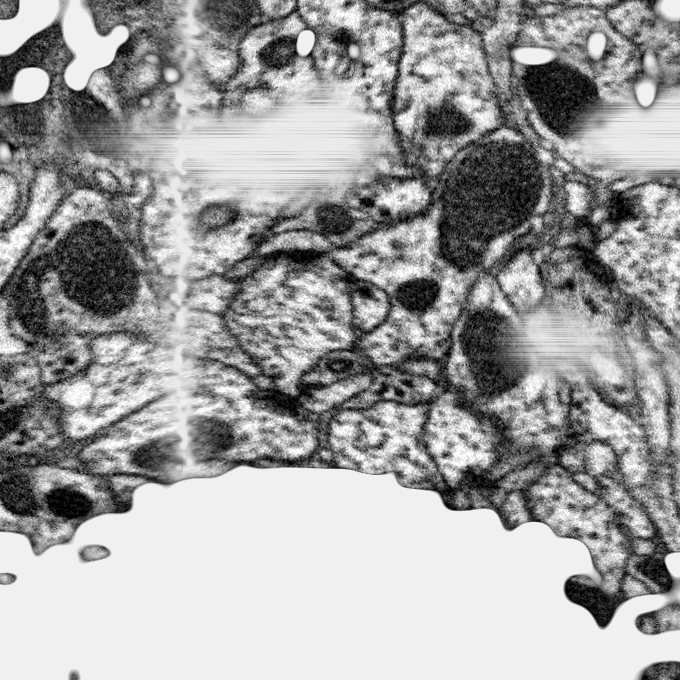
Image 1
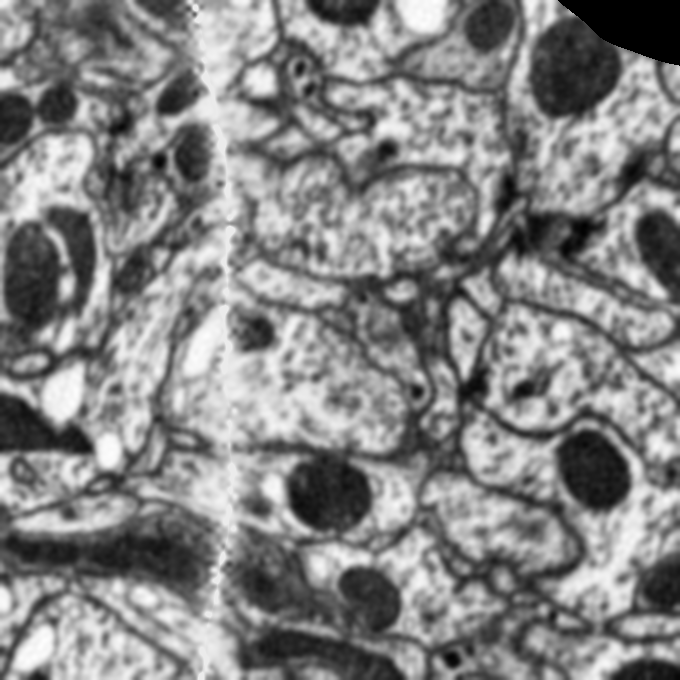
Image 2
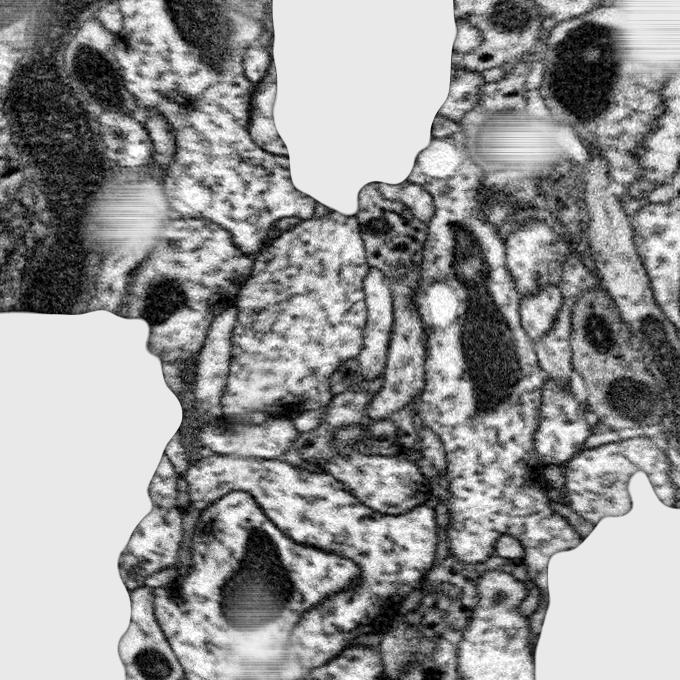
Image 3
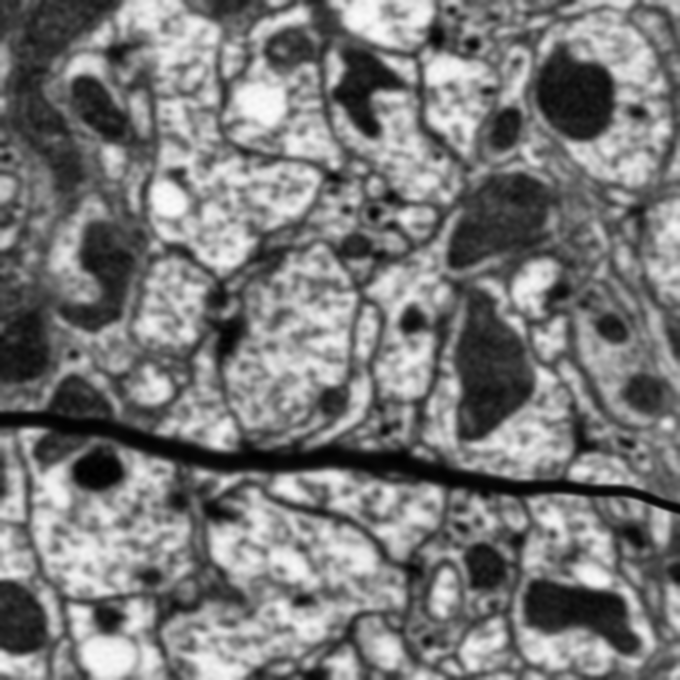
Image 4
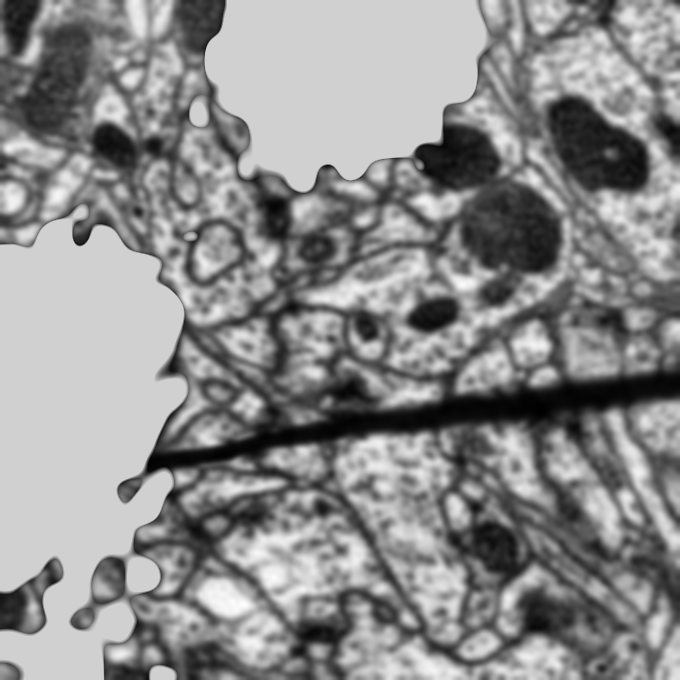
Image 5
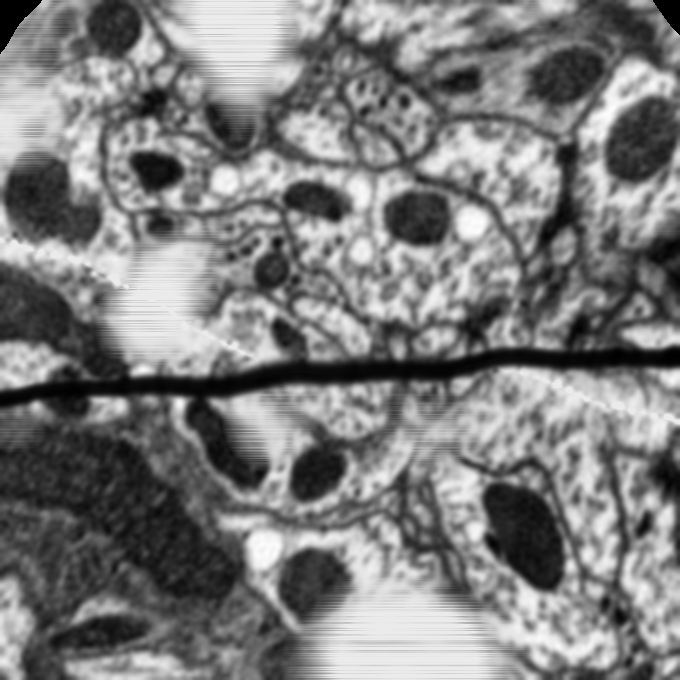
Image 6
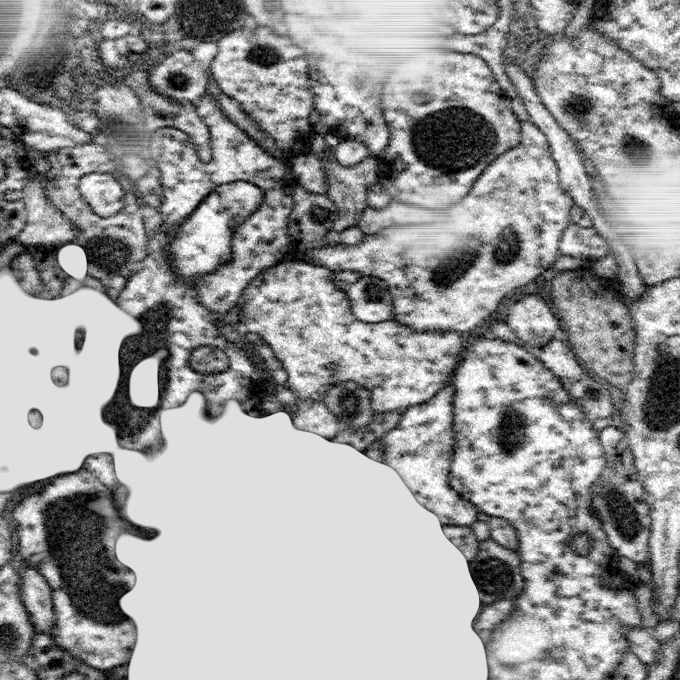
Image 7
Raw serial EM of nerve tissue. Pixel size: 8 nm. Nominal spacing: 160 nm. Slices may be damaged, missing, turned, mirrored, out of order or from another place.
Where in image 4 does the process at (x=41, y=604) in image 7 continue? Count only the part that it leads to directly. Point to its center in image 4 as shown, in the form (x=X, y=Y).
(x=118, y=644)

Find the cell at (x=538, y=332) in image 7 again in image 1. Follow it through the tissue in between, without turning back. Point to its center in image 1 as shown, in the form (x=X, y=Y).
(x=524, y=284)

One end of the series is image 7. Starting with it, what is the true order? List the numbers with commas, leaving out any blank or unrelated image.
7, 5, 1, 4, 3, 6, 2

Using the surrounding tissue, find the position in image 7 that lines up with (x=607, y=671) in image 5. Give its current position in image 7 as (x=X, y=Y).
(x=599, y=677)

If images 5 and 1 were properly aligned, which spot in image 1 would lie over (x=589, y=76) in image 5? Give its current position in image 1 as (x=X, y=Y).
(x=580, y=58)

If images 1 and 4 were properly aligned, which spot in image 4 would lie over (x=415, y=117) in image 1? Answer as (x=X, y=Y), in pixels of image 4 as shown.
(x=425, y=146)

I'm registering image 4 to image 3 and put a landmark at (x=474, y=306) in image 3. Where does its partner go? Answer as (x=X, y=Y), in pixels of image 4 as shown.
(x=476, y=324)

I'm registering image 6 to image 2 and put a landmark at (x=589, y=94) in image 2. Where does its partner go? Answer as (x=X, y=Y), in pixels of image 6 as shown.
(x=646, y=170)

